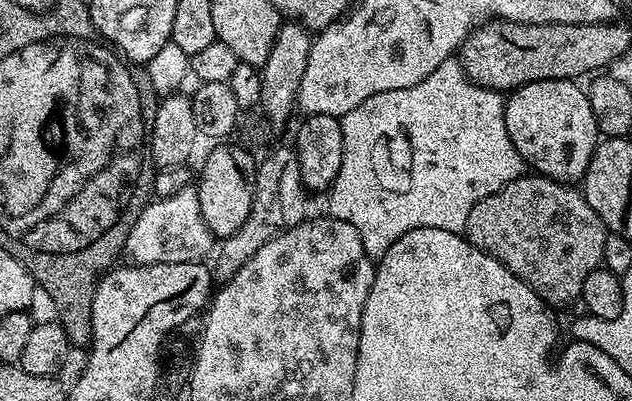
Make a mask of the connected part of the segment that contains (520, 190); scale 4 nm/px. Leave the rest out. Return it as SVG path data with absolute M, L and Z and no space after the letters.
M540 175L517 177L495 195L475 203L463 230L472 245L499 259L550 307L569 305L580 298L583 279L602 268L606 232L580 188Z

